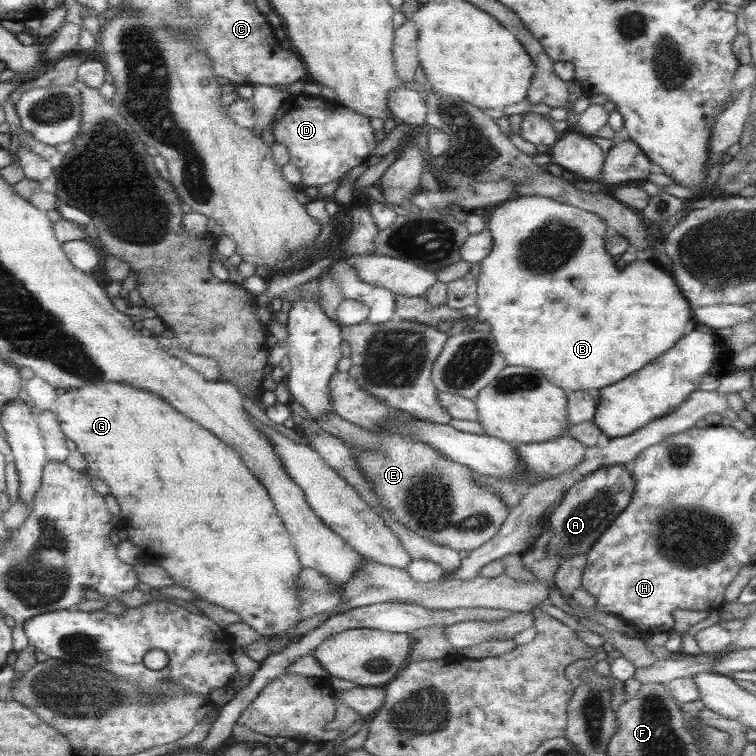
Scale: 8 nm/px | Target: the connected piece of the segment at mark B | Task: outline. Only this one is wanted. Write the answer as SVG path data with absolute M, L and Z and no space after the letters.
M514 196L496 206L487 220L486 229L491 236L492 248L489 254L480 260L479 275L475 278L476 301L474 305L479 308L476 316L479 321L489 324L496 348L506 366L522 366L522 368L536 370L553 386L559 387L566 393L601 389L625 378L628 374L634 373L643 365L669 350L685 334L683 332L685 322L692 320L689 303L673 280L672 273L662 268L656 260L639 258L623 266L623 269L617 269L615 266L616 258L605 252L604 234L606 234L607 228L602 218L596 214L591 214L591 212L567 203L555 202L555 199L543 196Z

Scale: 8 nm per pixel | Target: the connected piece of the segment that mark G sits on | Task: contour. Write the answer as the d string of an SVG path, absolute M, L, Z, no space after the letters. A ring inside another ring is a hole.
M100 382L81 386L77 389L71 389L57 395L53 401L53 408L57 424L65 439L69 439L75 444L75 450L85 459L85 472L88 476L101 480L108 489L108 494L112 495L119 506L119 520L125 524L125 530L122 532L122 538L137 546L144 554L155 555L155 564L160 566L171 579L171 585L179 588L185 588L192 592L199 600L205 600L213 606L219 606L223 610L235 612L241 618L243 624L247 624L251 630L264 637L271 637L272 634L286 632L292 626L295 626L301 619L299 605L296 597L297 575L304 566L298 561L297 555L290 543L289 533L281 523L275 513L275 508L271 498L265 491L265 488L255 479L251 472L243 465L239 455L233 451L227 444L219 441L208 430L197 426L182 414L179 414L174 408L171 408L162 398L156 394L151 394L146 390L139 390L133 386L125 386L118 382Z

